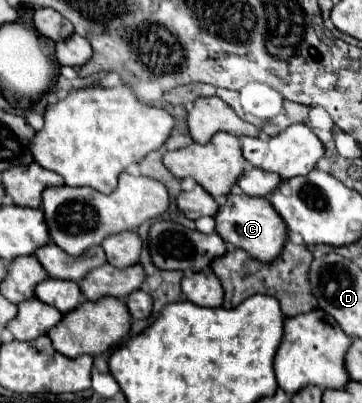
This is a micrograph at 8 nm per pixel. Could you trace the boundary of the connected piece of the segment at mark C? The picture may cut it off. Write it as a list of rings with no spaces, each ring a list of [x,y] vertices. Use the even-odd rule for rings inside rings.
[[[230,194],[228,202],[220,206],[214,220],[216,220],[216,232],[224,238],[224,242],[248,252],[252,258],[264,264],[274,262],[282,254],[284,244],[288,242],[288,226],[280,218],[280,214],[272,210],[272,204],[266,198]]]

